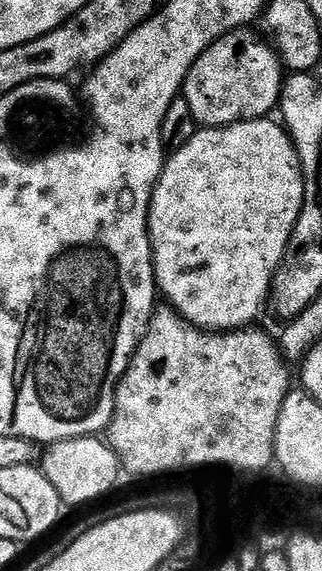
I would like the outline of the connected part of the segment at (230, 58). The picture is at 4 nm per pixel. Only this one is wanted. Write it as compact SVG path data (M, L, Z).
M238 30L220 36L191 66L183 95L198 125L225 128L241 120L260 120L278 107L283 87L283 65L272 47L256 31Z

